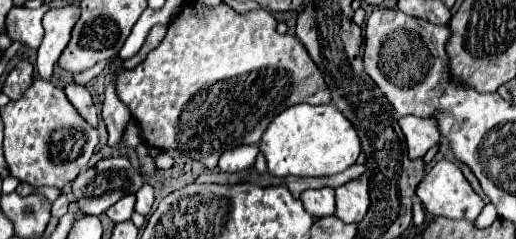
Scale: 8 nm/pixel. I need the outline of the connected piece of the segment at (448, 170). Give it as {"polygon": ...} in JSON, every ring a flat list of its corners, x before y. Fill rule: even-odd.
{"polygon":[[446,159,438,161,424,175,420,185,416,187,416,195,420,197,424,209,430,215,442,215,442,217,448,217,448,219,470,219,470,221,474,221,480,215,482,207,484,207,484,201,472,191,470,183,462,175,460,167,456,163,452,163,452,161,446,161]]}

